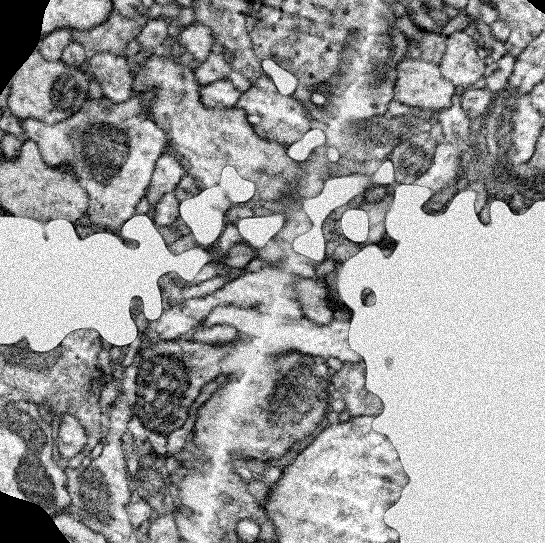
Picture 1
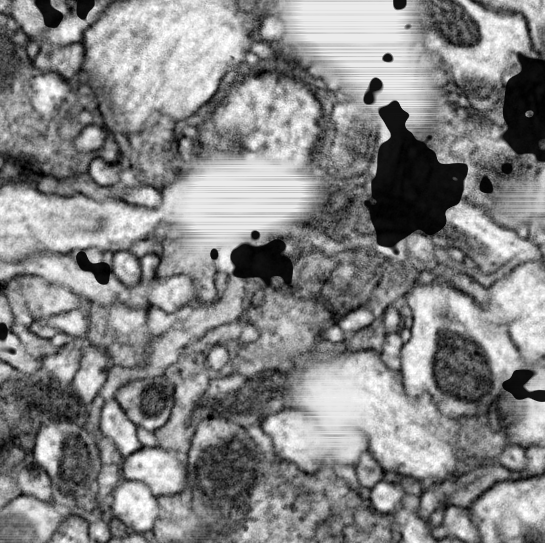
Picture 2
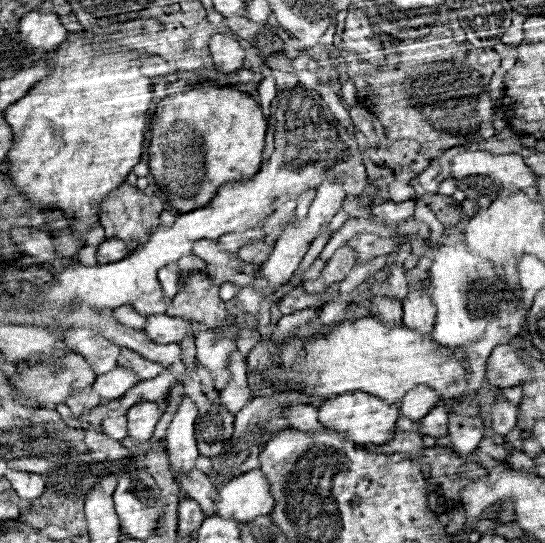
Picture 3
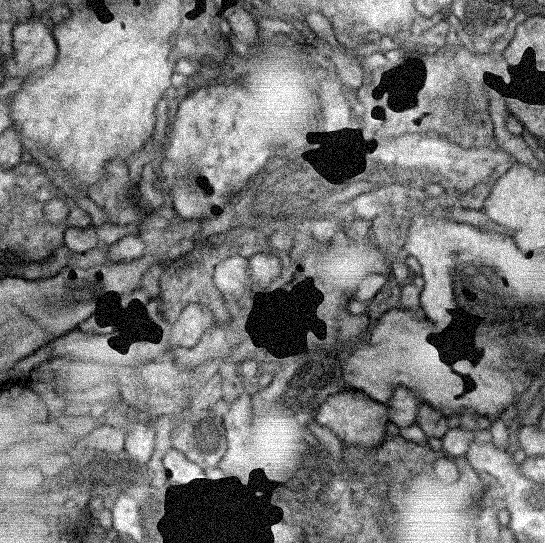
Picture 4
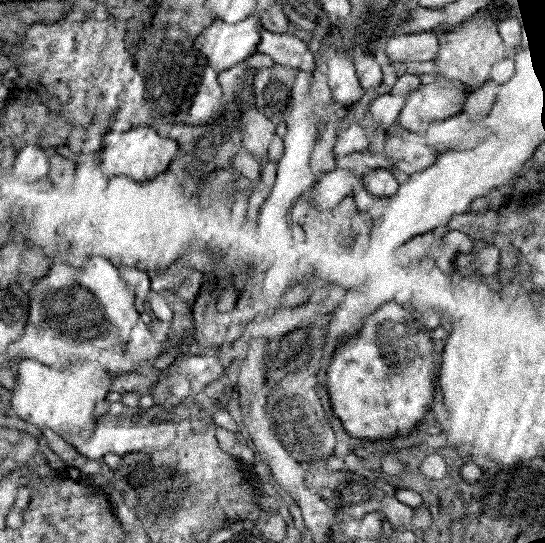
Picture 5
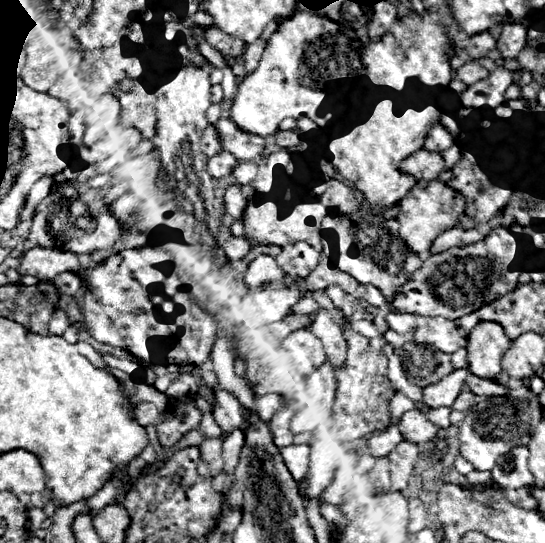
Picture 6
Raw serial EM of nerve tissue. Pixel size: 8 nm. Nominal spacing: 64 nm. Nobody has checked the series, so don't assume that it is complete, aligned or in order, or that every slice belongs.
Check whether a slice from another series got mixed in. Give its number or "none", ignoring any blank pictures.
none

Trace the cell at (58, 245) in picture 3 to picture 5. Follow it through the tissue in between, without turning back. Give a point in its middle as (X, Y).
(461, 243)

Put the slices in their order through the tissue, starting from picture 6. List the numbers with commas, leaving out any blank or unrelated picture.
6, 4, 2, 5, 1, 3

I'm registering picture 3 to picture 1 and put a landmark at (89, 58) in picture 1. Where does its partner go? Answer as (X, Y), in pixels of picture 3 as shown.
(544, 365)

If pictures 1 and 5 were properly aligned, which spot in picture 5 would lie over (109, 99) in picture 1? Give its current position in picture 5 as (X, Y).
(40, 274)

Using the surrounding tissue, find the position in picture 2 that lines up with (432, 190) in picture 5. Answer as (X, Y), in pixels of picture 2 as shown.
(89, 229)

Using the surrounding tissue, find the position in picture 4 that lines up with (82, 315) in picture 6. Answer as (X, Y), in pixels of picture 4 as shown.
(201, 86)

